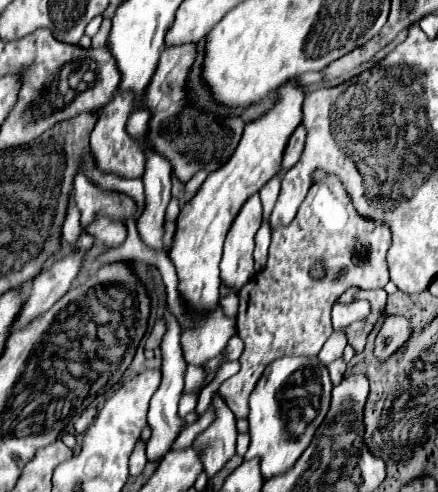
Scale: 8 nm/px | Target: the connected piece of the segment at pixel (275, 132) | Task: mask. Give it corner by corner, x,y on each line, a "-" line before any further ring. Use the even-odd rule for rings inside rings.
292,79
292,83
284,83
278,91
278,101
270,111
262,117
248,121
244,135
240,139
238,149
228,159
224,167
206,177
200,191
192,201
188,201
178,219
178,231
174,237
174,245
170,251
170,259
178,271
180,293
196,311
210,311
218,305
218,289
220,289
220,259
222,259
222,243
232,225
232,219
238,215
242,203
258,193
264,183
282,173
282,155
284,147
292,135
292,131
302,123
302,101
306,93
302,85

